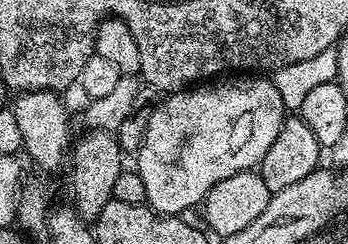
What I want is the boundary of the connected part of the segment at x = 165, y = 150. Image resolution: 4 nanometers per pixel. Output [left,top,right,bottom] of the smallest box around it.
[136,76,288,216]

